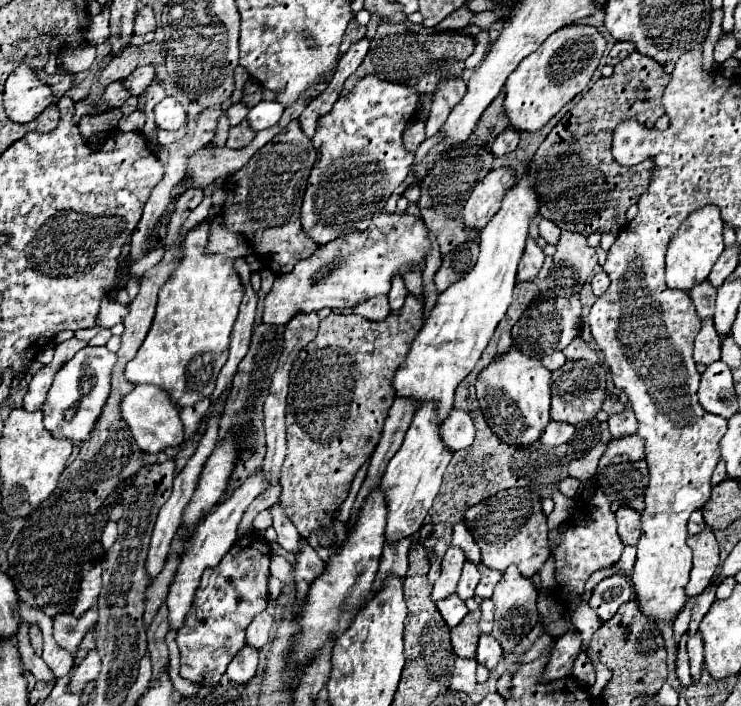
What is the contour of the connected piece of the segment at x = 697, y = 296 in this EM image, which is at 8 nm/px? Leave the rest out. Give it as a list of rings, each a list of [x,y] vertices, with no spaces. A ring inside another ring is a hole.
[[[702,281],[700,285],[692,287],[688,295],[690,295],[690,299],[694,301],[700,319],[712,317],[712,305],[714,305],[714,301],[716,301],[716,289],[714,289],[708,281]]]

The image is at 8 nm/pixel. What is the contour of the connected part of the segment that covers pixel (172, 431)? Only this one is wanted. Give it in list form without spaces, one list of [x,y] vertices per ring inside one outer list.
[[[136,385],[122,401],[122,417],[128,421],[136,443],[146,453],[160,453],[166,447],[180,447],[184,443],[184,425],[180,421],[180,407],[172,405],[170,393],[156,385]]]

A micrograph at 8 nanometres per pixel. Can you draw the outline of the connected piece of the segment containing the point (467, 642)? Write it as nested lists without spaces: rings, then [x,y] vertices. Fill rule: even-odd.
[[[480,611],[468,613],[462,619],[462,623],[450,631],[452,649],[462,659],[474,659],[476,657],[476,645],[478,645],[478,637],[480,637],[478,621],[480,621]]]

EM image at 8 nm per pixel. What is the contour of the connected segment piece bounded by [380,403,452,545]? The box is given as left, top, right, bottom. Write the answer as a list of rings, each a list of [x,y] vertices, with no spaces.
[[[426,403],[416,411],[414,421],[404,437],[404,445],[400,447],[400,453],[396,453],[396,457],[392,457],[392,461],[388,463],[384,481],[380,485],[388,507],[388,521],[386,521],[388,545],[396,545],[404,537],[412,537],[424,525],[424,517],[432,507],[434,497],[438,495],[442,475],[450,459],[452,453],[444,449],[440,441],[440,425],[436,423],[436,409],[432,403]]]

